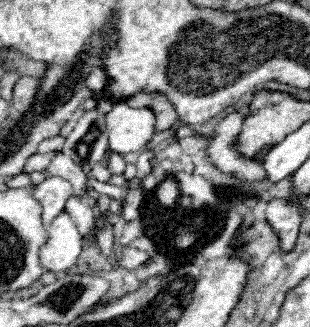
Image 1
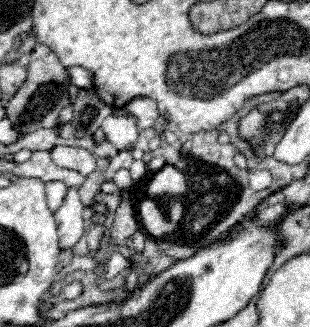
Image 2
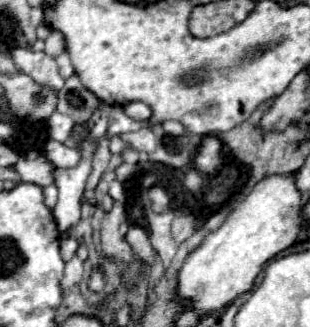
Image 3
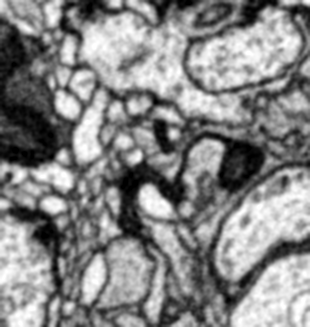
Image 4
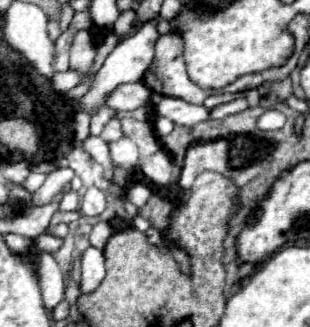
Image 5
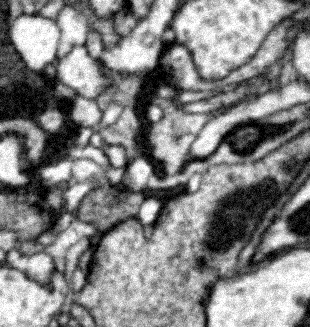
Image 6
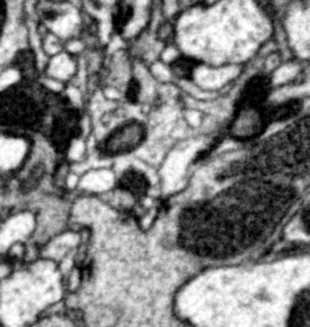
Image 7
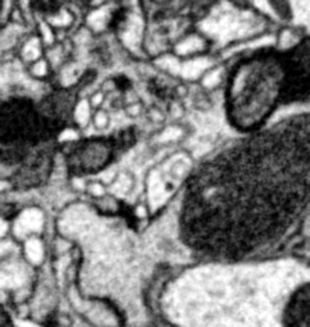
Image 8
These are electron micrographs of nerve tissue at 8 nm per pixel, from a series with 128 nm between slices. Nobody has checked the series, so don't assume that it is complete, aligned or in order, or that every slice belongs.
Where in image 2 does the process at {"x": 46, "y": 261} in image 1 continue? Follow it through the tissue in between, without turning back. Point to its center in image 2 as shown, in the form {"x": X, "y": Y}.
{"x": 68, "y": 218}

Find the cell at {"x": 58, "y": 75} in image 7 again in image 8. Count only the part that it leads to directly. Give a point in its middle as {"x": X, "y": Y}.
{"x": 42, "y": 69}

